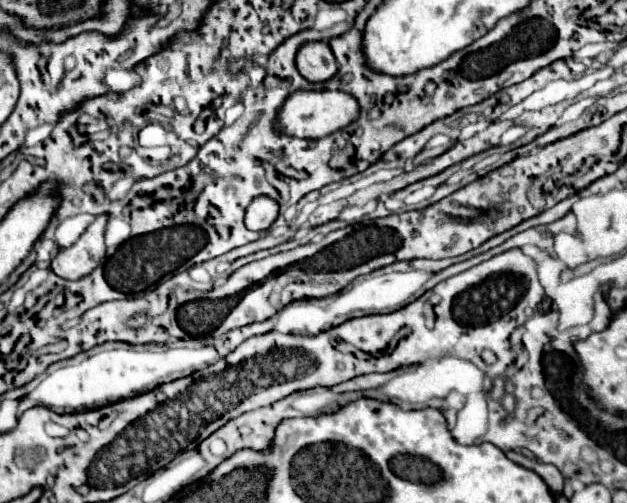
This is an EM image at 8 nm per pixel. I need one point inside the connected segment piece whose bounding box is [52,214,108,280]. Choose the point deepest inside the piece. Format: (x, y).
(73, 263)

